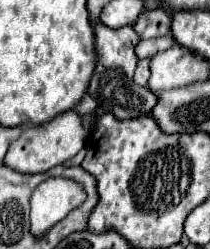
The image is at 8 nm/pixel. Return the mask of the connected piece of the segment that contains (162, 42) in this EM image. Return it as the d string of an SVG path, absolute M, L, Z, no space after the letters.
M165 35L161 39L147 39L147 41L139 41L135 51L137 51L137 57L139 59L147 59L147 57L153 57L155 53L159 51L165 51L173 45L173 37L171 35Z

